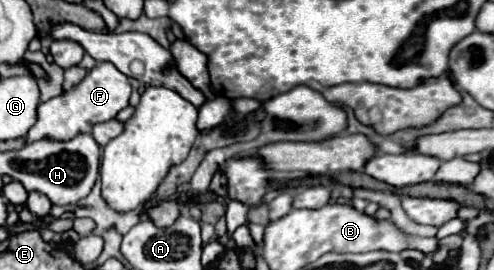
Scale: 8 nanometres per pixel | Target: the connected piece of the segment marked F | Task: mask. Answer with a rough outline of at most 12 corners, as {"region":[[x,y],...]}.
{"region":[[111,62],[39,104],[27,142],[71,140],[129,106]]}

